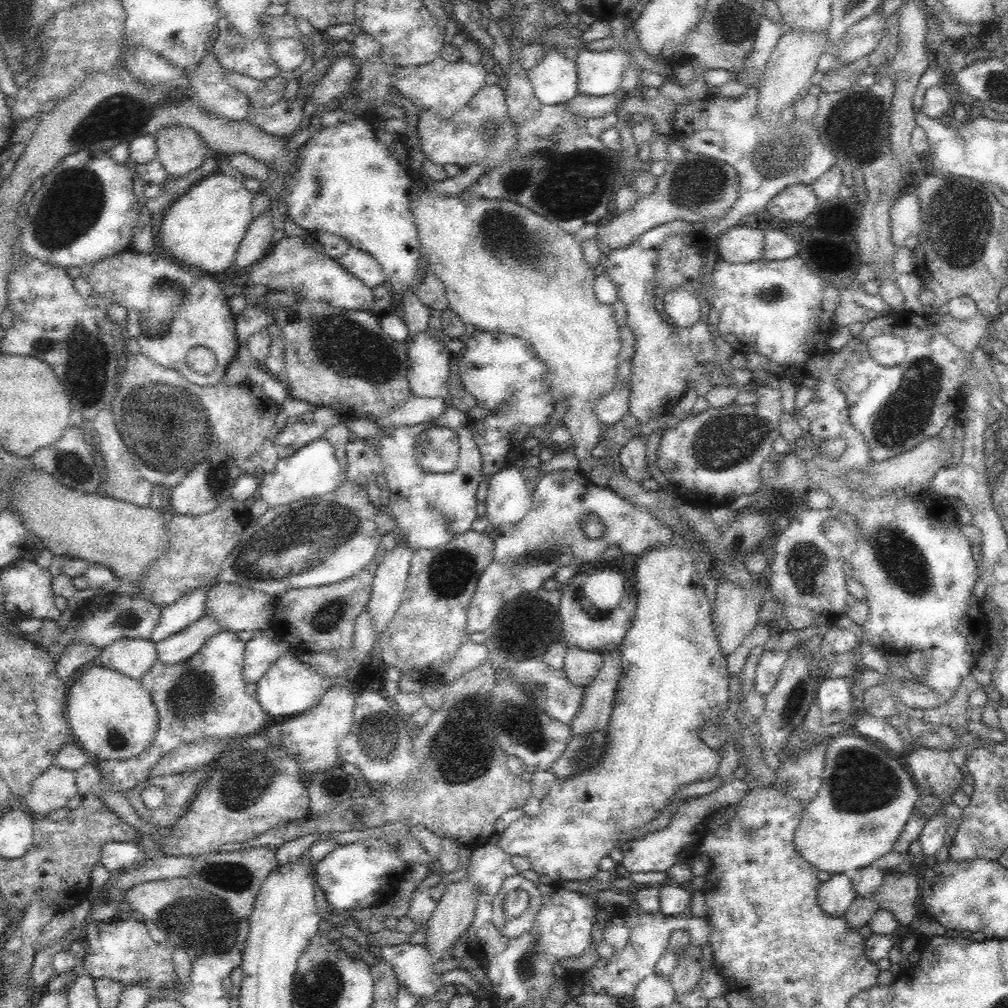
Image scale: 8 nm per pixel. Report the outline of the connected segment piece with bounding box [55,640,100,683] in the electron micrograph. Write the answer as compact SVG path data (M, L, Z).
M76 640L68 644L68 648L64 648L64 652L56 657L56 674L66 683L66 680L70 680L76 672L88 668L90 662L96 660L98 656L100 656L100 648Z

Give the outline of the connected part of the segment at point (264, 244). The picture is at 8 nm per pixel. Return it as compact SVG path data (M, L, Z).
M272 215L260 216L248 225L246 234L237 248L236 257L234 257L233 267L238 270L240 268L248 268L252 264L259 262L267 256L270 244L272 244L275 231L274 223L272 223Z

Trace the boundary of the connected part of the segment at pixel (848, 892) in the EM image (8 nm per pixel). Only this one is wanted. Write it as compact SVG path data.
M836 874L818 888L817 901L826 914L841 918L857 898L850 874Z

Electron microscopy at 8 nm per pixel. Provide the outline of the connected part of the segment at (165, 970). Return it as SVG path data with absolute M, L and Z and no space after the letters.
M116 916L108 922L93 920L85 928L90 948L82 962L82 970L92 978L109 978L123 987L139 984L146 990L150 1002L168 999L168 992L179 986L172 963L172 954L179 945L167 938L160 943L154 941L144 922Z

